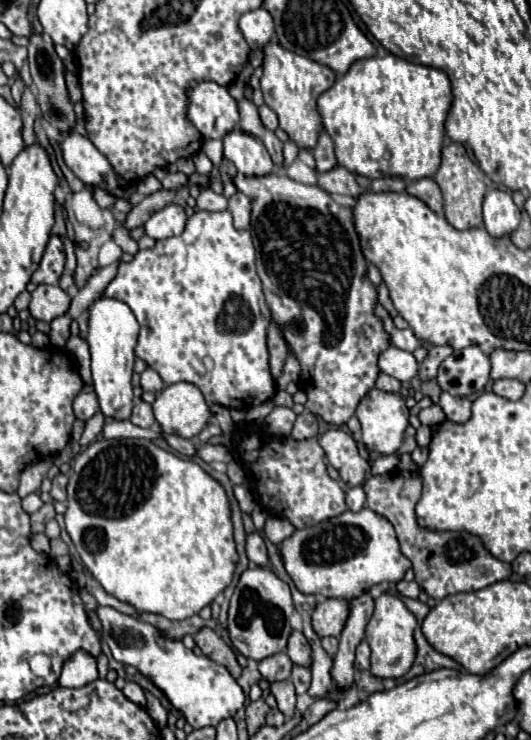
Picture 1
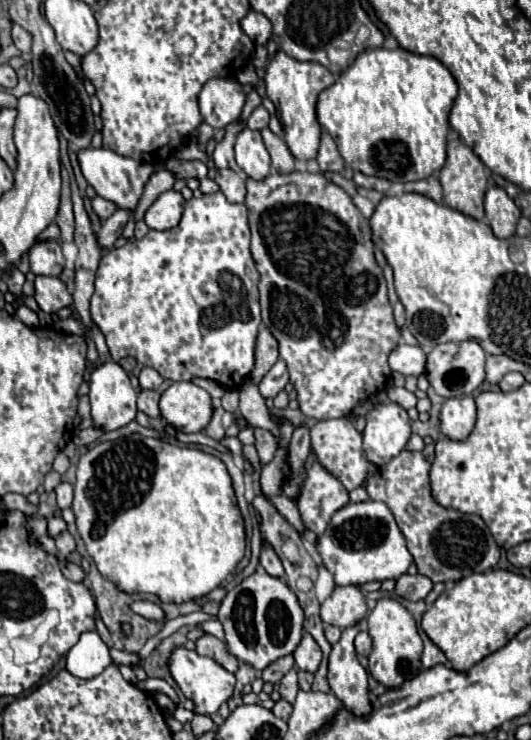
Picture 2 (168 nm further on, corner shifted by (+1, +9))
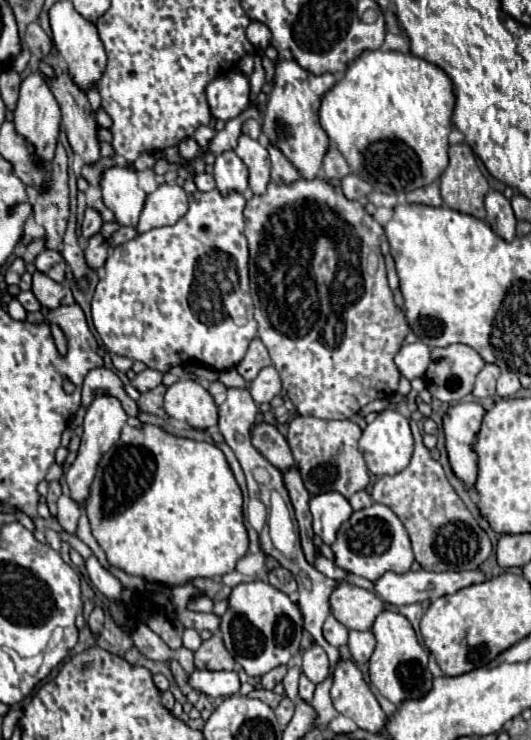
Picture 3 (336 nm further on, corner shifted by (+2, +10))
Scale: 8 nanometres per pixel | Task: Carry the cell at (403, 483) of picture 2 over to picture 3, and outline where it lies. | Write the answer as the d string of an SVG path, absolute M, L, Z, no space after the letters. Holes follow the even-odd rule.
M412 419L410 429L414 435L414 453L408 467L396 475L378 477L372 487L372 499L376 503L388 505L404 523L414 547L416 561L424 571L480 569L480 565L492 553L492 543L486 531L478 525L478 521L472 517L472 513L448 483L442 465L430 457L430 451L422 443L418 425Z

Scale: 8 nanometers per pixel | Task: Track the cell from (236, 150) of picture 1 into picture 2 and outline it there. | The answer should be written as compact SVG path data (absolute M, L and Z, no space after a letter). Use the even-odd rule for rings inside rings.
M245 128L243 132L239 132L237 142L235 142L235 160L237 166L255 180L263 180L271 170L271 160L269 160L269 152L261 140L259 132L253 132L249 128Z

